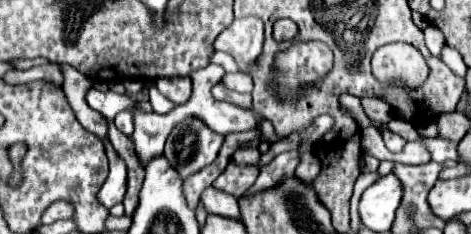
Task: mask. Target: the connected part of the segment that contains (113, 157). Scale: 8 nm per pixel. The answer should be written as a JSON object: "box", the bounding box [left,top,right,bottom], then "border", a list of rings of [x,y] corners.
{"box":[98,138,126,208],"border":[[[102,138],[104,148],[108,152],[108,160],[110,160],[110,176],[104,182],[102,190],[98,192],[98,200],[104,208],[112,208],[114,204],[120,204],[126,192],[126,164],[122,162],[122,158],[116,154],[116,150],[112,148],[108,138]]]}

